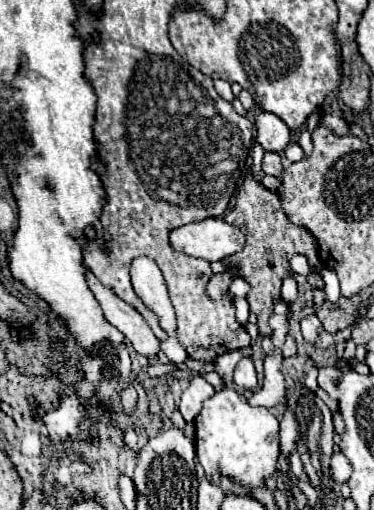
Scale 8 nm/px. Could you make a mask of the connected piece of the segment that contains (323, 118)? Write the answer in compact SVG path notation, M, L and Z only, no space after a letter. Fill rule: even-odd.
M321 114L321 116L319 116L319 124L325 126L325 128L329 128L335 136L345 136L345 134L349 134L349 124L347 124L347 120L341 118L341 116Z

